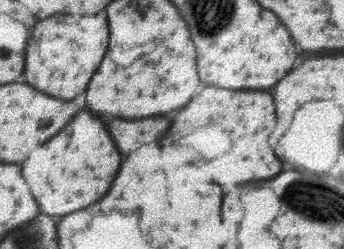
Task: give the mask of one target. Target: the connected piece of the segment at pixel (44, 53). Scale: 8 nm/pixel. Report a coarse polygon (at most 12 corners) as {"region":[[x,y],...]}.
{"region":[[107,17],[39,21],[27,83],[83,95],[109,49]]}

